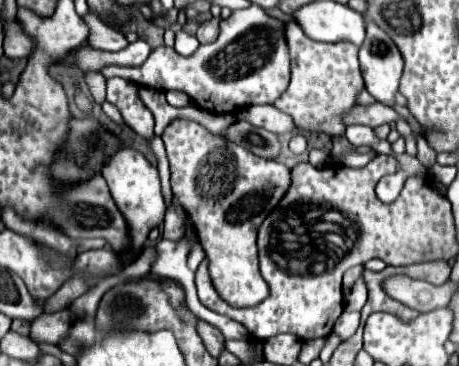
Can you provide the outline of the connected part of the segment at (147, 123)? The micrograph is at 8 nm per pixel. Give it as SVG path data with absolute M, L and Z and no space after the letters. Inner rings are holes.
M110 78L106 88L106 102L114 104L120 110L124 122L134 132L142 134L142 138L152 136L154 118L152 118L152 112L142 104L136 92L136 84L130 84L128 80L122 80L122 78Z

